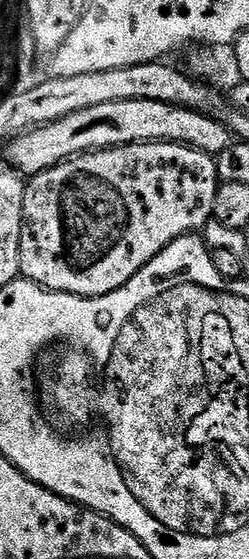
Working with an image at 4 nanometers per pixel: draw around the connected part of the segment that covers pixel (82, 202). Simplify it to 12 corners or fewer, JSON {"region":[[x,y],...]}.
{"region":[[152,140],[26,181],[19,275],[104,296],[212,219],[216,157]]}

